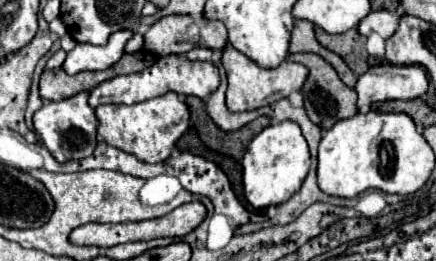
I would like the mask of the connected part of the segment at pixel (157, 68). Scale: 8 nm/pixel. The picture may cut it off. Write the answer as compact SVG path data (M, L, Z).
M166 55L140 73L118 75L118 77L112 77L112 79L96 85L90 91L88 103L90 103L90 107L98 107L104 103L132 105L132 103L140 103L140 101L148 101L152 97L164 95L168 91L182 93L182 95L196 95L196 97L204 99L204 97L208 97L208 93L212 93L212 89L216 89L216 85L220 85L220 75L218 75L218 69L210 61L188 61L186 55Z

